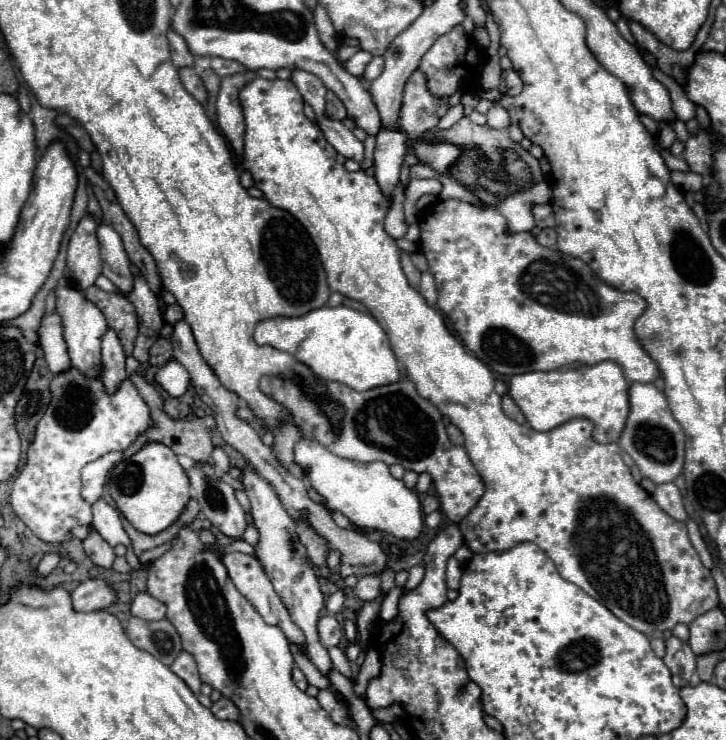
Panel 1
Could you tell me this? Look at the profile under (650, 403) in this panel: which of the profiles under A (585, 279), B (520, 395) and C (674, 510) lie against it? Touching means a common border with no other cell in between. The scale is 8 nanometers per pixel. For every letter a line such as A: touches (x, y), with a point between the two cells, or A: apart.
A: touches (641, 382)
B: touches (627, 411)
C: touches (665, 482)

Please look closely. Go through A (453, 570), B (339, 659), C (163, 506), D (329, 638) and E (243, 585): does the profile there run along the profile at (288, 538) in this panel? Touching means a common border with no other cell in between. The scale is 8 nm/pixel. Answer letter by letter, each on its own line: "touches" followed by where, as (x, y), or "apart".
A: apart
B: touches (330, 658)
C: apart
D: touches (318, 634)
E: touches (280, 599)

